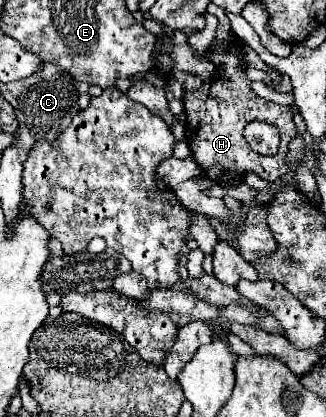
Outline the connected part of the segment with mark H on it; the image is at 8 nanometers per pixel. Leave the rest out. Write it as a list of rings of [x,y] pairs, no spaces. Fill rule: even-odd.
[[[236,35],[222,47],[210,45],[202,59],[196,57],[194,49],[184,45],[172,45],[168,37],[162,37],[162,47],[154,51],[156,71],[170,79],[174,77],[184,85],[184,111],[186,111],[186,141],[192,149],[194,161],[202,167],[202,175],[210,181],[226,187],[238,187],[244,181],[246,171],[258,173],[262,179],[280,179],[288,171],[288,145],[296,137],[296,125],[292,119],[290,105],[278,105],[260,99],[252,89],[244,73],[244,61],[240,53],[240,41]],[[262,119],[274,123],[280,131],[280,149],[274,157],[260,157],[246,147],[242,129],[254,121]]]

